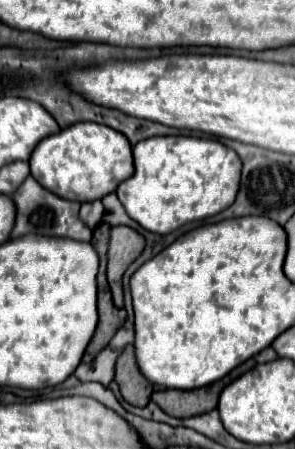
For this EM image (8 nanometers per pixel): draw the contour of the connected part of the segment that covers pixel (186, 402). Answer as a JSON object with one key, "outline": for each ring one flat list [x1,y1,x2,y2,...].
{"outline":[[223,378,215,384,209,384,197,390,159,390,159,392,153,392,151,400,169,416,191,418,191,416,199,416,215,410,219,402,219,394,227,386,227,382,229,380]]}

